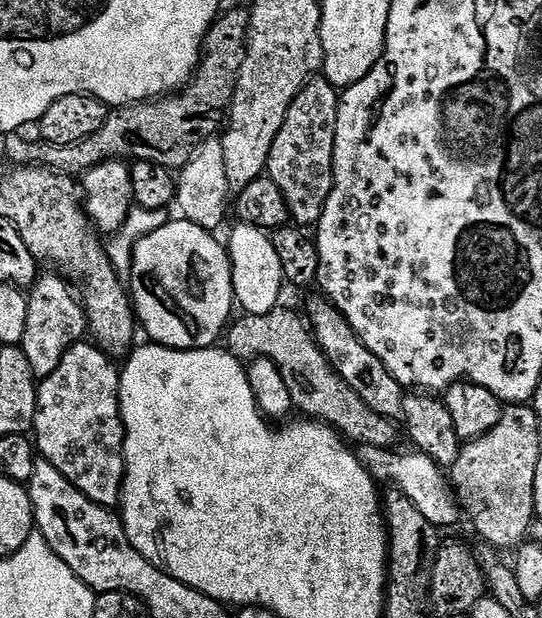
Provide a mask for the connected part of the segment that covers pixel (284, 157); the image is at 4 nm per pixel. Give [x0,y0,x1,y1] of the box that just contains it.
[267,79,338,225]

